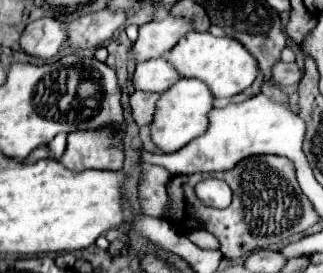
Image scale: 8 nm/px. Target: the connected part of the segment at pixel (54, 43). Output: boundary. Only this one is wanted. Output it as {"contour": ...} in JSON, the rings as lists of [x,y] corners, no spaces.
{"contour":[[[56,18],[30,22],[20,36],[20,50],[32,58],[52,58],[66,42],[66,24]]]}

